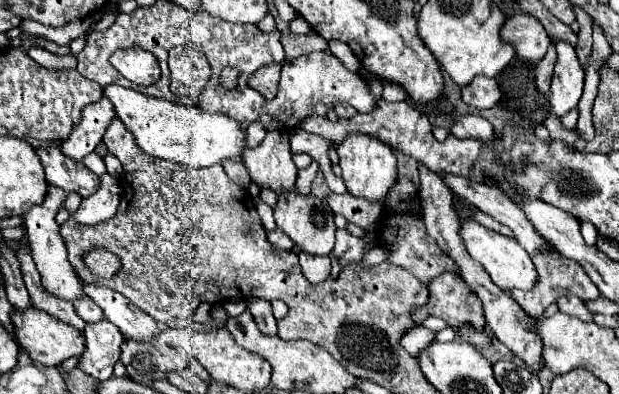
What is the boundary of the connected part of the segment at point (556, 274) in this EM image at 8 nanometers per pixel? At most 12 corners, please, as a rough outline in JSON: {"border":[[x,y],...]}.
{"border":[[533,257],[537,285],[511,291],[527,313],[563,295],[599,297],[589,275],[567,257]]}

